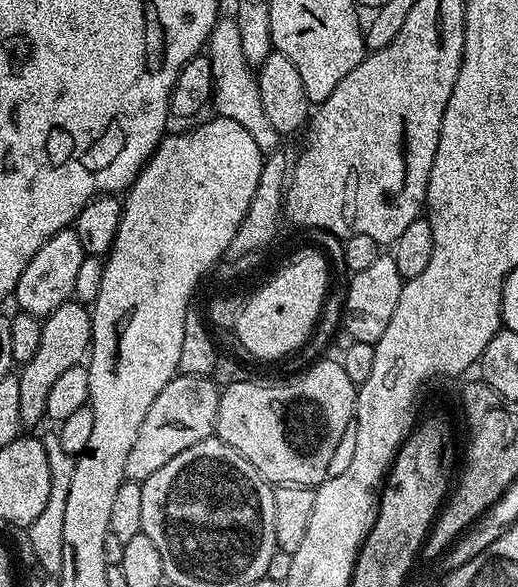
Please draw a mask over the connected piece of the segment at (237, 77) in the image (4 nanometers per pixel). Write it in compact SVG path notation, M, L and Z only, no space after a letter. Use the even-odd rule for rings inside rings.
M220 17L214 28L211 29L210 41L212 43L219 42L215 47L212 45L209 50L211 67L217 76L222 76L217 82L217 102L219 98L217 114L218 117L228 118L234 120L236 124L241 124L241 128L245 128L245 132L249 132L250 138L257 143L257 148L264 156L274 154L280 149L281 136L277 132L277 128L273 128L273 124L267 119L265 107L261 105L258 81L252 75L250 78L249 75L243 74L248 73L249 67L241 52L240 40L241 32L237 28L234 17ZM223 74L227 75L223 78Z

